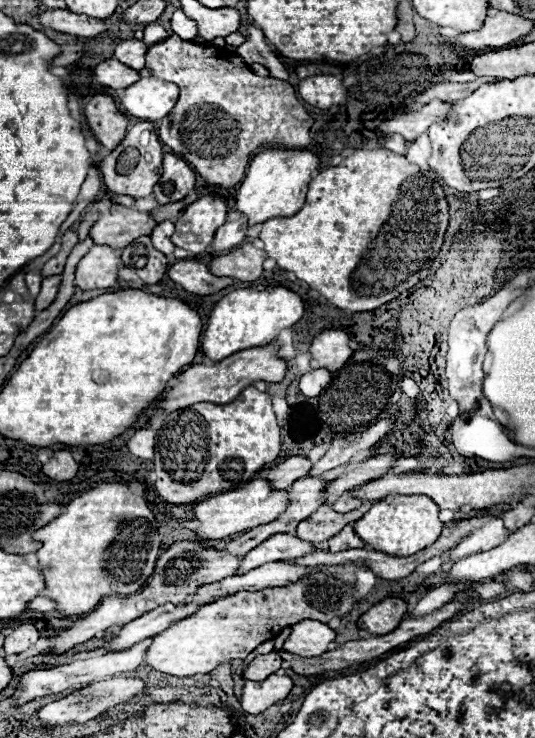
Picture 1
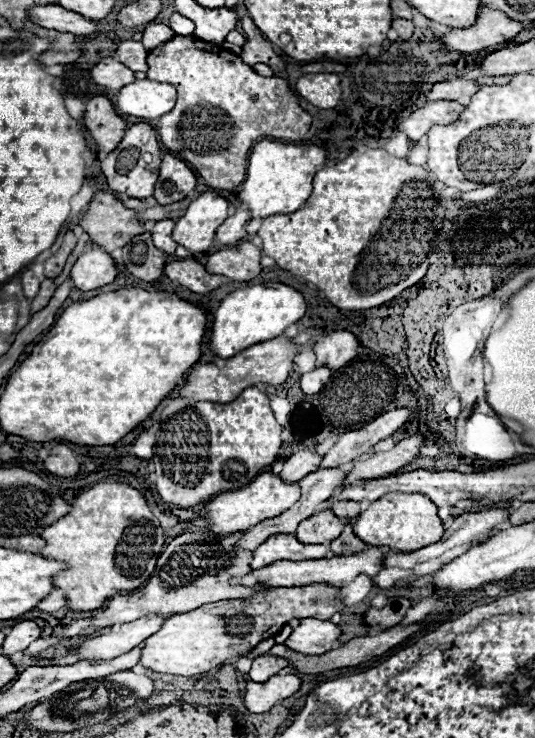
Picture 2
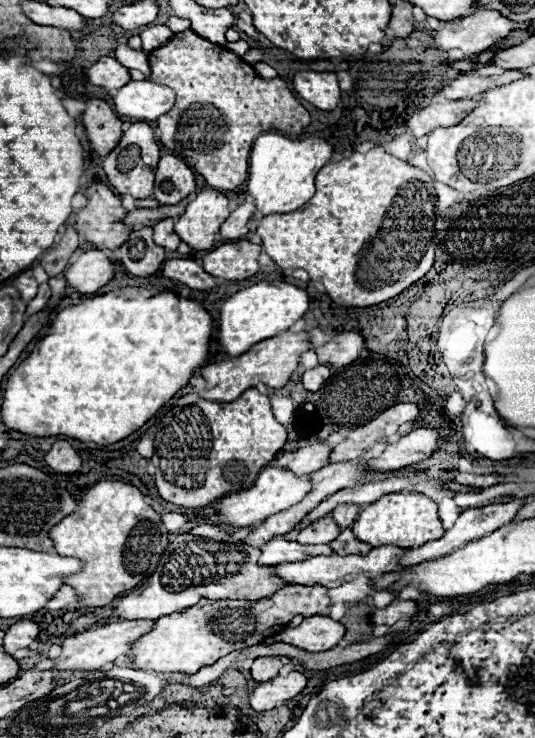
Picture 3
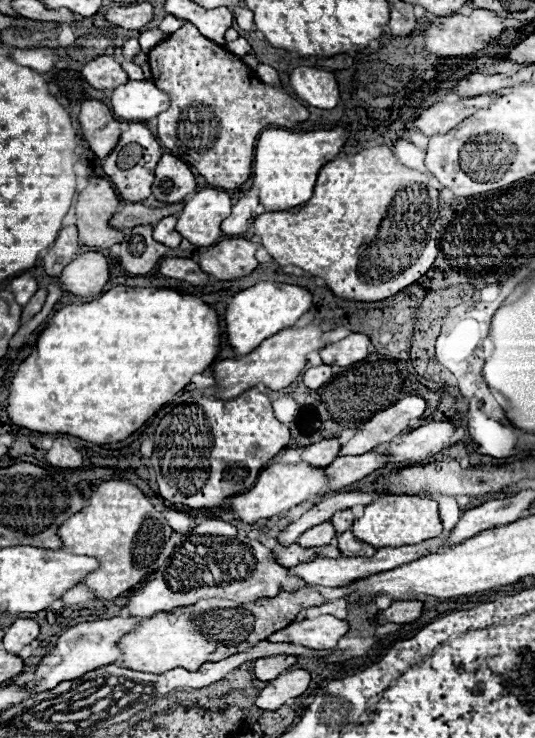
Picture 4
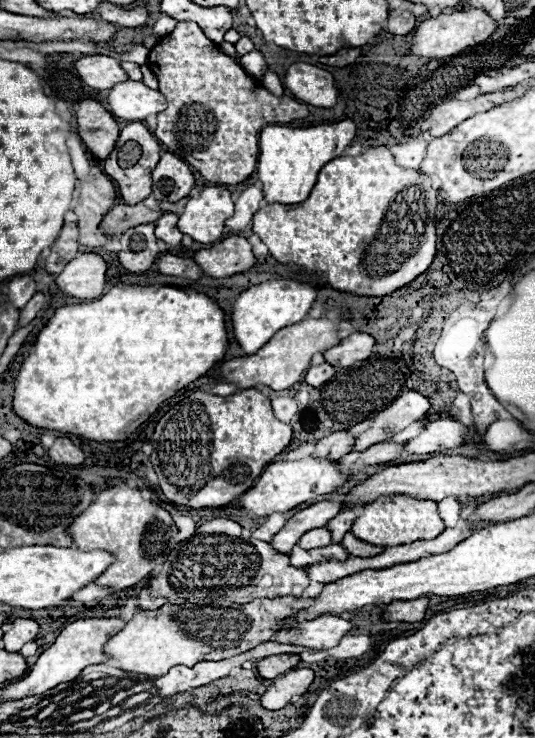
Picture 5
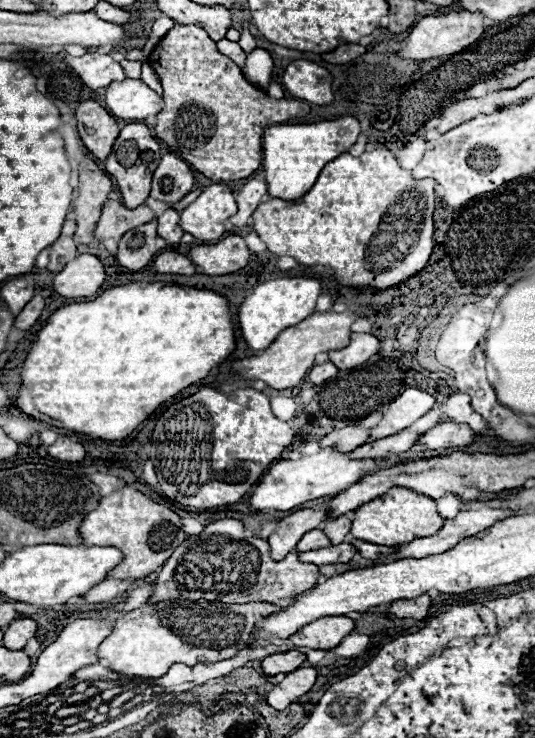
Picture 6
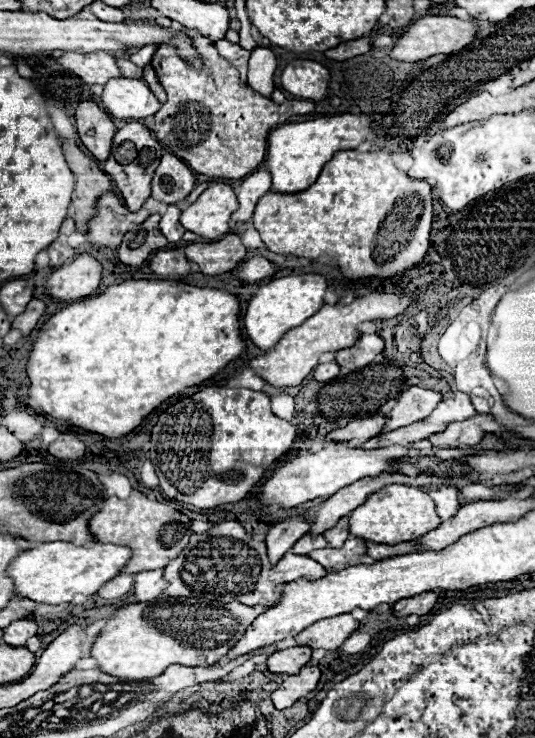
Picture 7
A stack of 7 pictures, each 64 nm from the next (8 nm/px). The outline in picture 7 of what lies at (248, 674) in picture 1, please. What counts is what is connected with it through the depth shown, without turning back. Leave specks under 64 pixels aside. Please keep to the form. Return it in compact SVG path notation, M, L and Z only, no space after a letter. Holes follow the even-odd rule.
M290 646L274 652L268 658L268 670L276 674L296 674L312 658L312 648L308 646Z

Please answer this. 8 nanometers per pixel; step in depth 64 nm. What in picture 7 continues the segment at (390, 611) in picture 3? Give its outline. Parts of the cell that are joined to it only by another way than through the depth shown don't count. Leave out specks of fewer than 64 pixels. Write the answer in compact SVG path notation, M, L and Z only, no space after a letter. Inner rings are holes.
M422 592L420 596L412 596L412 598L404 598L400 602L394 604L394 616L410 616L410 614L428 614L432 610L432 606L436 604L438 596L436 592Z

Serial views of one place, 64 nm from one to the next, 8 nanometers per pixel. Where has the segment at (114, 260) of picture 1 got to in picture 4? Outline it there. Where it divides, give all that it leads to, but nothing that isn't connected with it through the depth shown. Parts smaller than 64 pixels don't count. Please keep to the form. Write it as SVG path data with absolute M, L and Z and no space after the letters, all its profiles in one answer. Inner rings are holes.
M86 252L64 268L60 284L76 296L96 298L108 282L108 276L108 260L100 252Z

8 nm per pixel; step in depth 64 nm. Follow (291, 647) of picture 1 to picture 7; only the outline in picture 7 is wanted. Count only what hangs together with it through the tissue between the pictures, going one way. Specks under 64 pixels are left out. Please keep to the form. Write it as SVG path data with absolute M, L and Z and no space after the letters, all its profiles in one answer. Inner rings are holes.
M350 614L344 616L334 616L328 620L318 620L316 624L308 626L304 632L296 636L296 644L304 644L310 648L324 648L328 652L338 650L344 640L356 632L360 622L352 618Z

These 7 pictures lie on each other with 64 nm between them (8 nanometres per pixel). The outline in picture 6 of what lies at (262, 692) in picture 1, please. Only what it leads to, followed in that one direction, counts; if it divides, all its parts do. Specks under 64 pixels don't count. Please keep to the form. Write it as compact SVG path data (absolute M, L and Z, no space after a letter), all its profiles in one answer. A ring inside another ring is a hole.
M298 668L296 672L286 674L286 678L268 694L268 704L276 710L288 708L292 702L312 690L312 686L316 684L316 676L318 674L314 668Z

